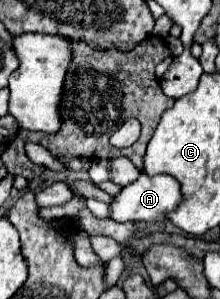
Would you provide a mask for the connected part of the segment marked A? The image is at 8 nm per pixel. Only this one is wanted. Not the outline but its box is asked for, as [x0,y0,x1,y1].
[111,176,181,222]

